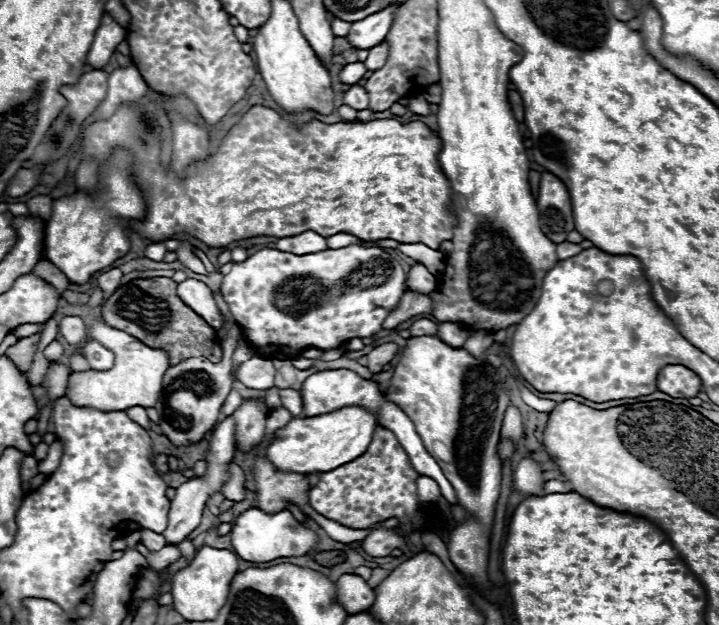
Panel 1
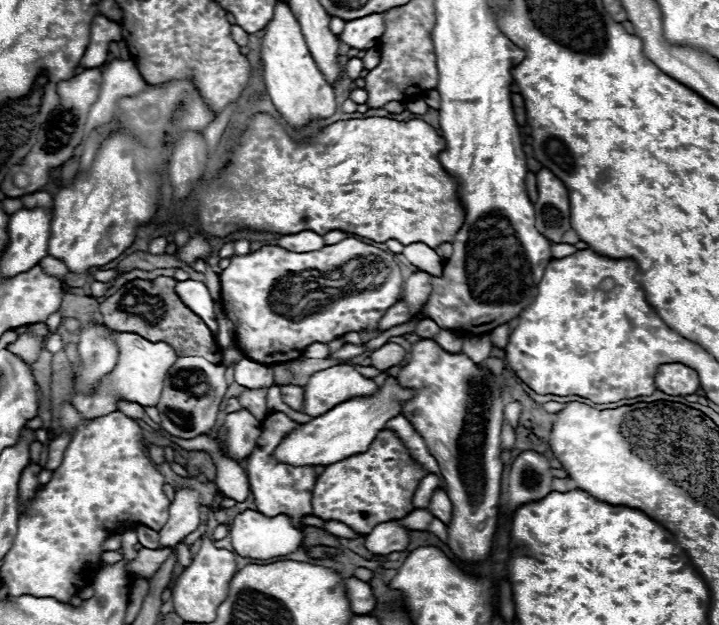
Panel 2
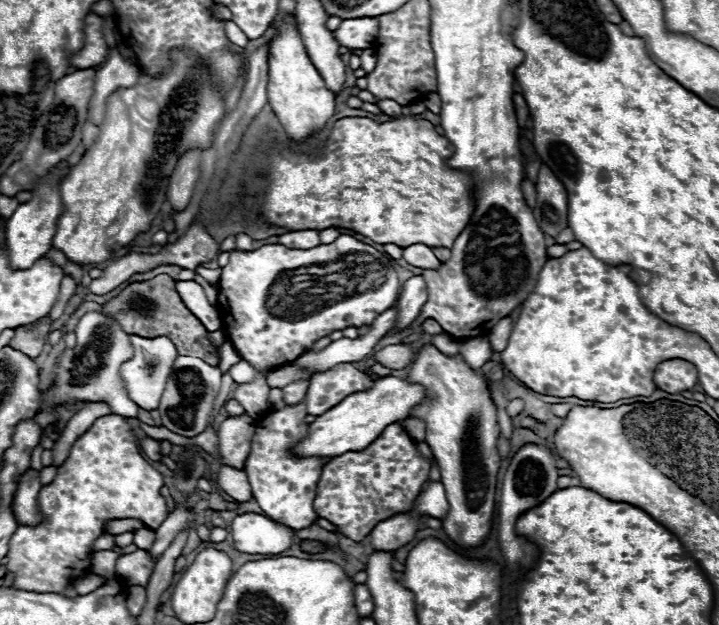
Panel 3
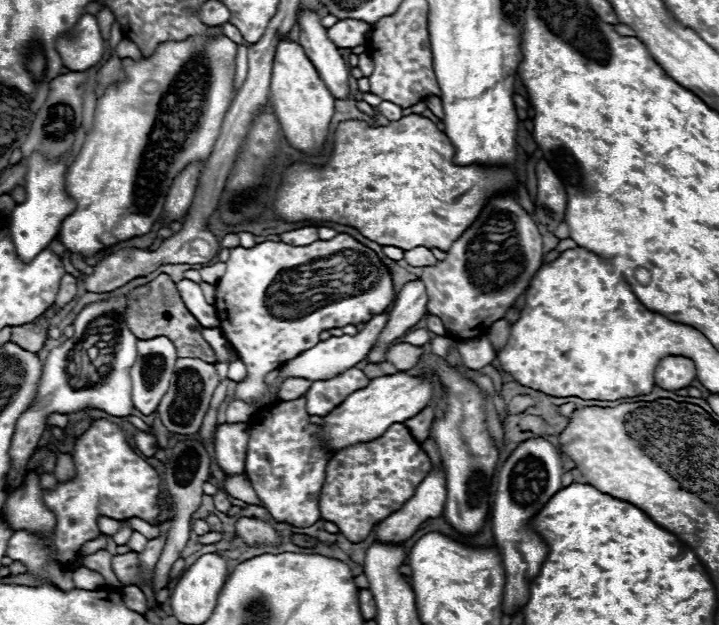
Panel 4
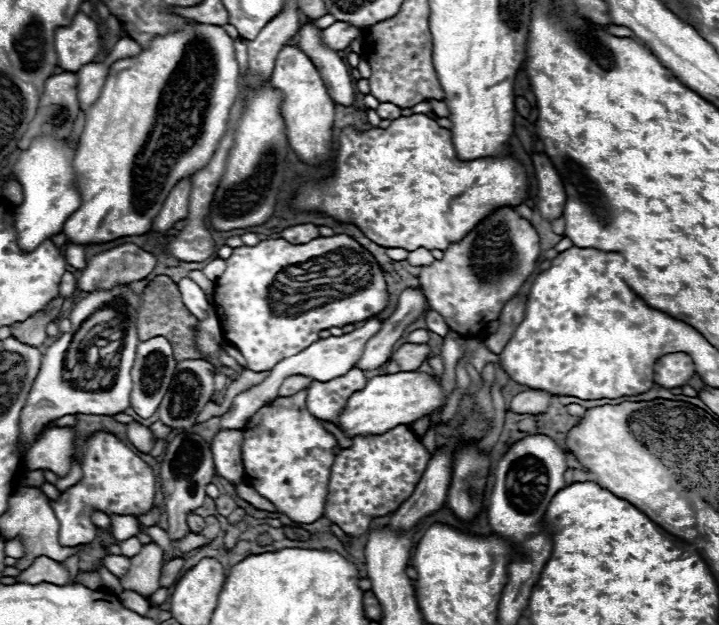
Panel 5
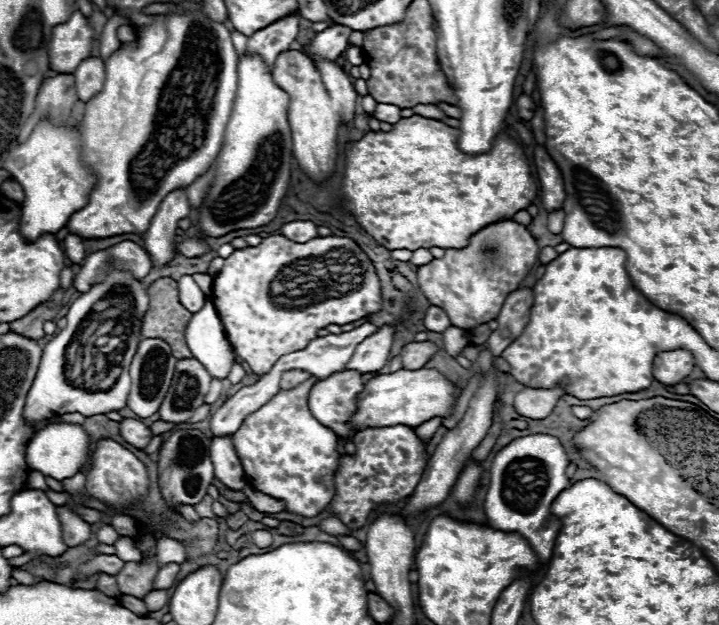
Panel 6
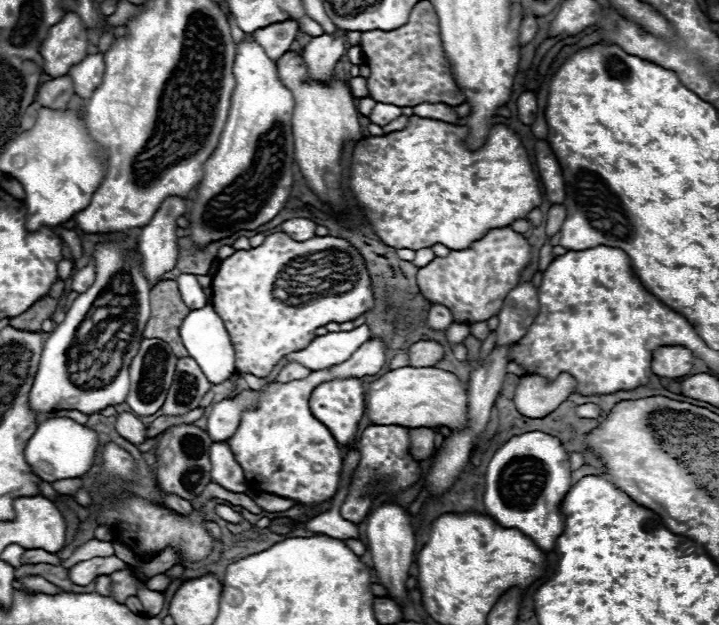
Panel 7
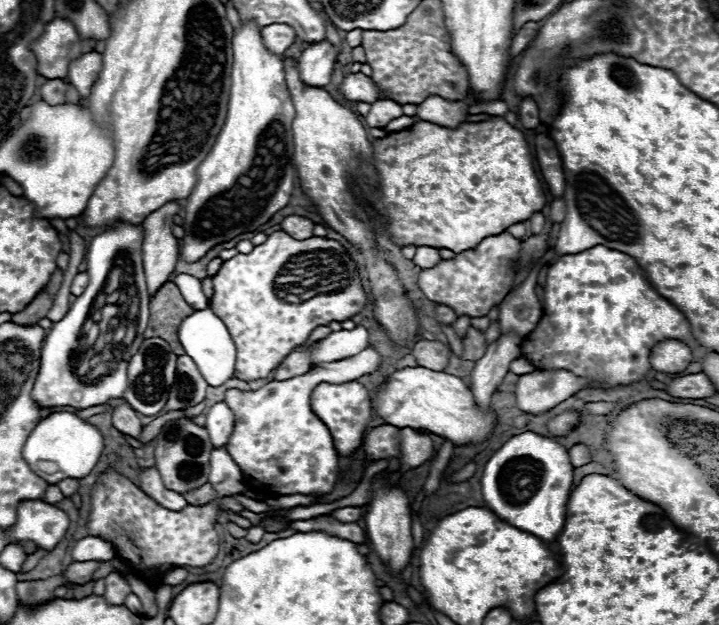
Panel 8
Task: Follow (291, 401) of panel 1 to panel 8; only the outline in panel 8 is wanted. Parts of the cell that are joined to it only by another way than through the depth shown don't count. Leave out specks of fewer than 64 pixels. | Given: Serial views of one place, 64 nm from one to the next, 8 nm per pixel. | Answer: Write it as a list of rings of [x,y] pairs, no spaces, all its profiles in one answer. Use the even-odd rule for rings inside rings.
[[[308,348],[304,352],[292,352],[288,354],[282,364],[278,366],[278,372],[276,372],[276,378],[278,380],[288,380],[288,378],[294,378],[294,376],[302,376],[310,370],[310,360],[308,360]]]

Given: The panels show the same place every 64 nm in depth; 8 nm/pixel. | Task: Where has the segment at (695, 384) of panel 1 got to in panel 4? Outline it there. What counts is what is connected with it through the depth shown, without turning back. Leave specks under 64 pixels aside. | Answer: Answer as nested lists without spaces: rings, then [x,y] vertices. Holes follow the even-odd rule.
[[[684,356],[662,358],[656,366],[656,372],[654,372],[656,386],[670,390],[670,392],[680,390],[680,388],[688,388],[694,378],[696,378],[694,362]]]

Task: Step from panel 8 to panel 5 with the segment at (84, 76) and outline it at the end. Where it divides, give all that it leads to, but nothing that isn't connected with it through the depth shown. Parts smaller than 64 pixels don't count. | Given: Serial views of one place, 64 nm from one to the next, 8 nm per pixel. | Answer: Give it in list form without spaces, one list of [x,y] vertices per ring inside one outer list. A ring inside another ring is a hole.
[[[90,62],[90,64],[82,66],[82,70],[78,70],[76,74],[78,74],[78,98],[82,102],[82,112],[86,114],[88,108],[100,96],[100,90],[102,90],[106,74],[108,74],[108,66],[100,64],[100,62]]]

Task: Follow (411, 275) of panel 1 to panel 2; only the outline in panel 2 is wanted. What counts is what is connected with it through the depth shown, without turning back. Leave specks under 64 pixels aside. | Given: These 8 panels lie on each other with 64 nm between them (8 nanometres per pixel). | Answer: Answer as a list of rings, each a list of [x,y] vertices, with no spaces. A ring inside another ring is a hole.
[[[416,270],[412,276],[408,276],[404,280],[404,294],[402,294],[402,298],[406,298],[406,302],[410,302],[412,314],[416,314],[420,310],[420,306],[428,300],[430,292],[432,292],[430,274],[424,272],[424,270]]]

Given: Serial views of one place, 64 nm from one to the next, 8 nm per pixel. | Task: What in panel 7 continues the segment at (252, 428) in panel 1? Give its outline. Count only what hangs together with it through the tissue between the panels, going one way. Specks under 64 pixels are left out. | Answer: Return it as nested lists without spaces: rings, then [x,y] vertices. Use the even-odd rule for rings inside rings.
[[[214,442],[210,446],[210,462],[212,462],[212,482],[220,484],[230,492],[246,492],[246,478],[236,462],[228,442]]]

